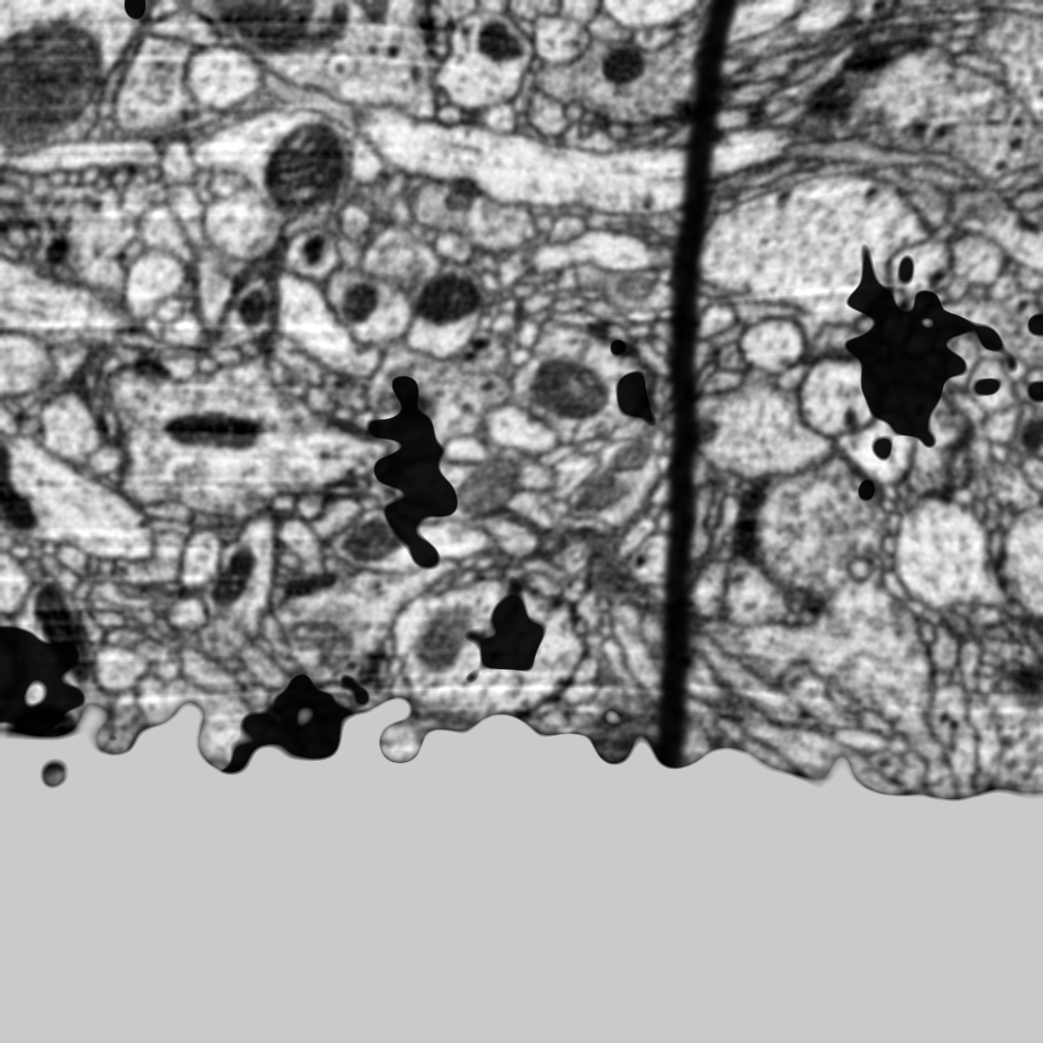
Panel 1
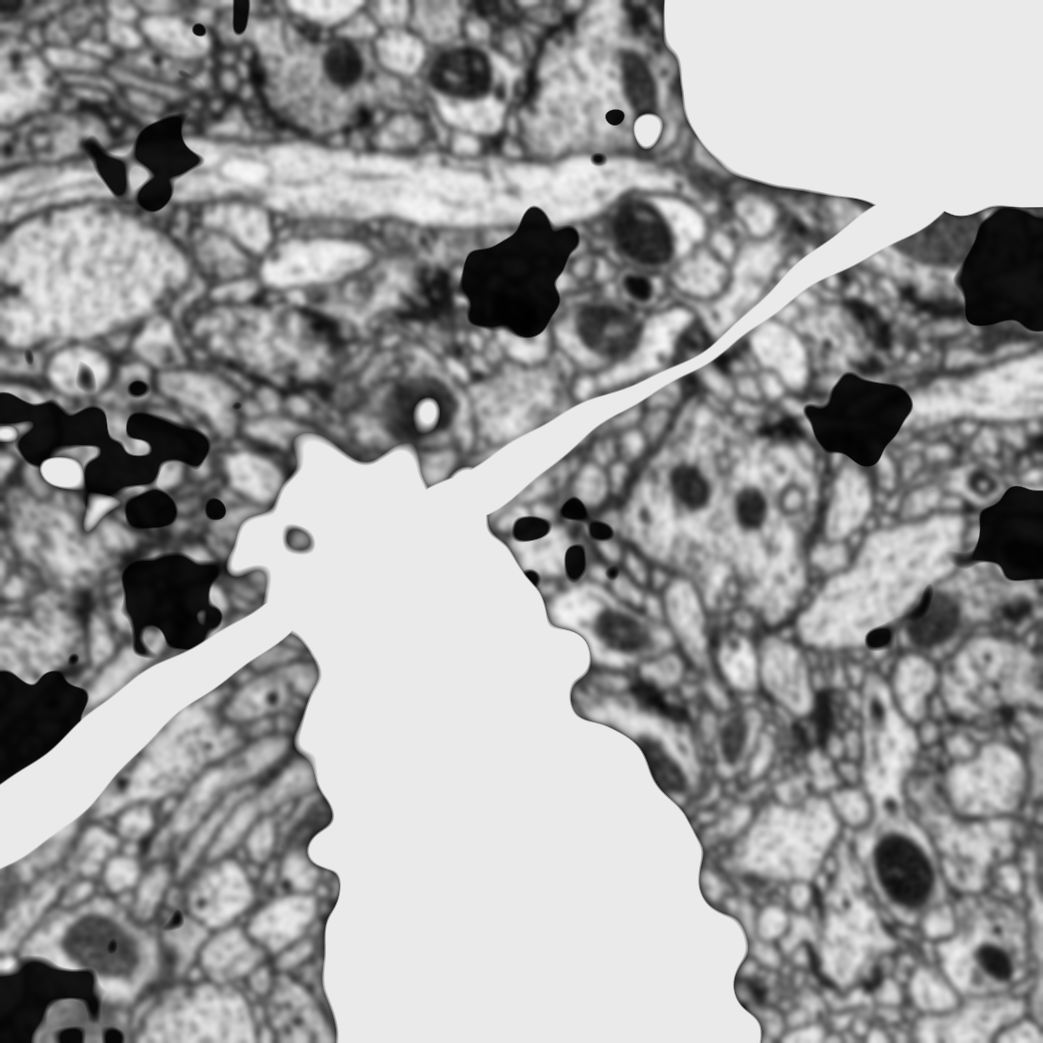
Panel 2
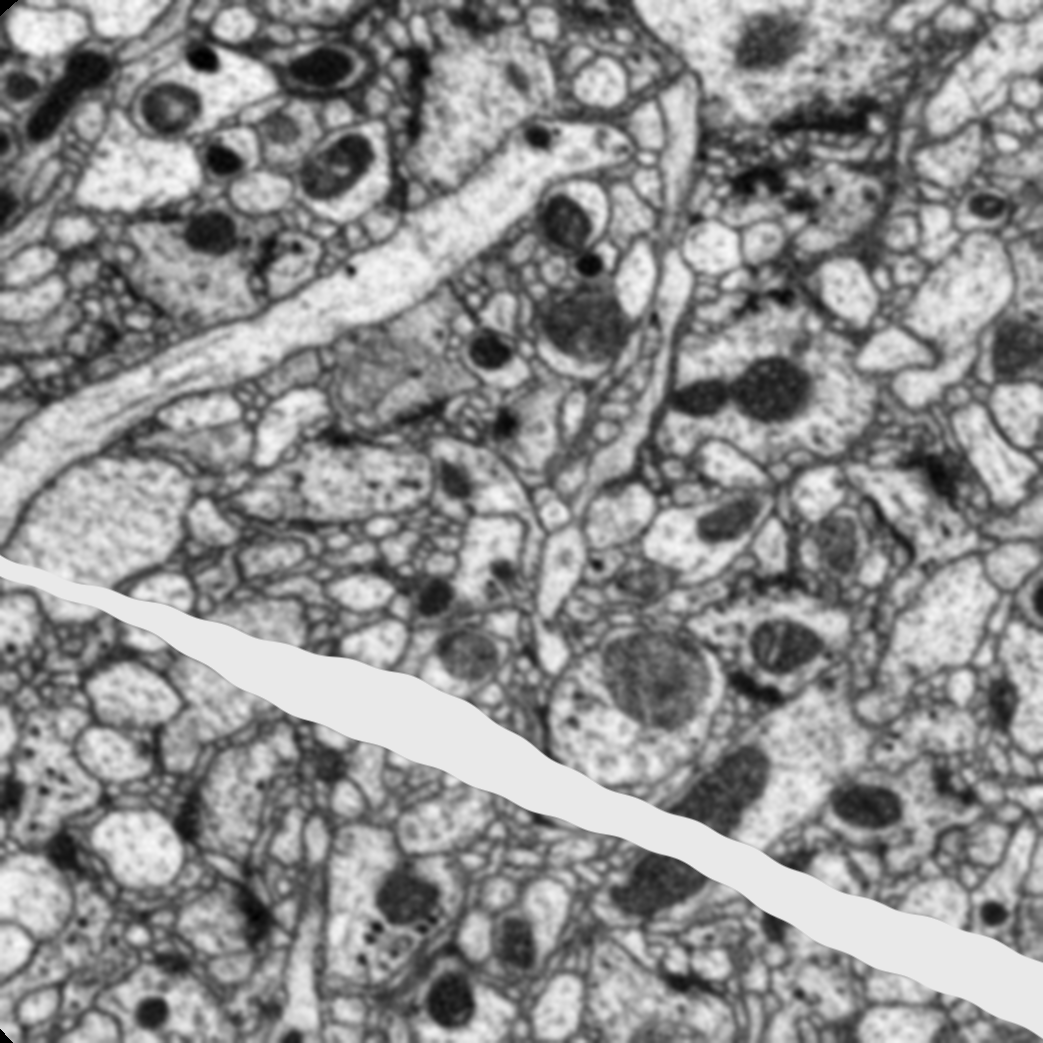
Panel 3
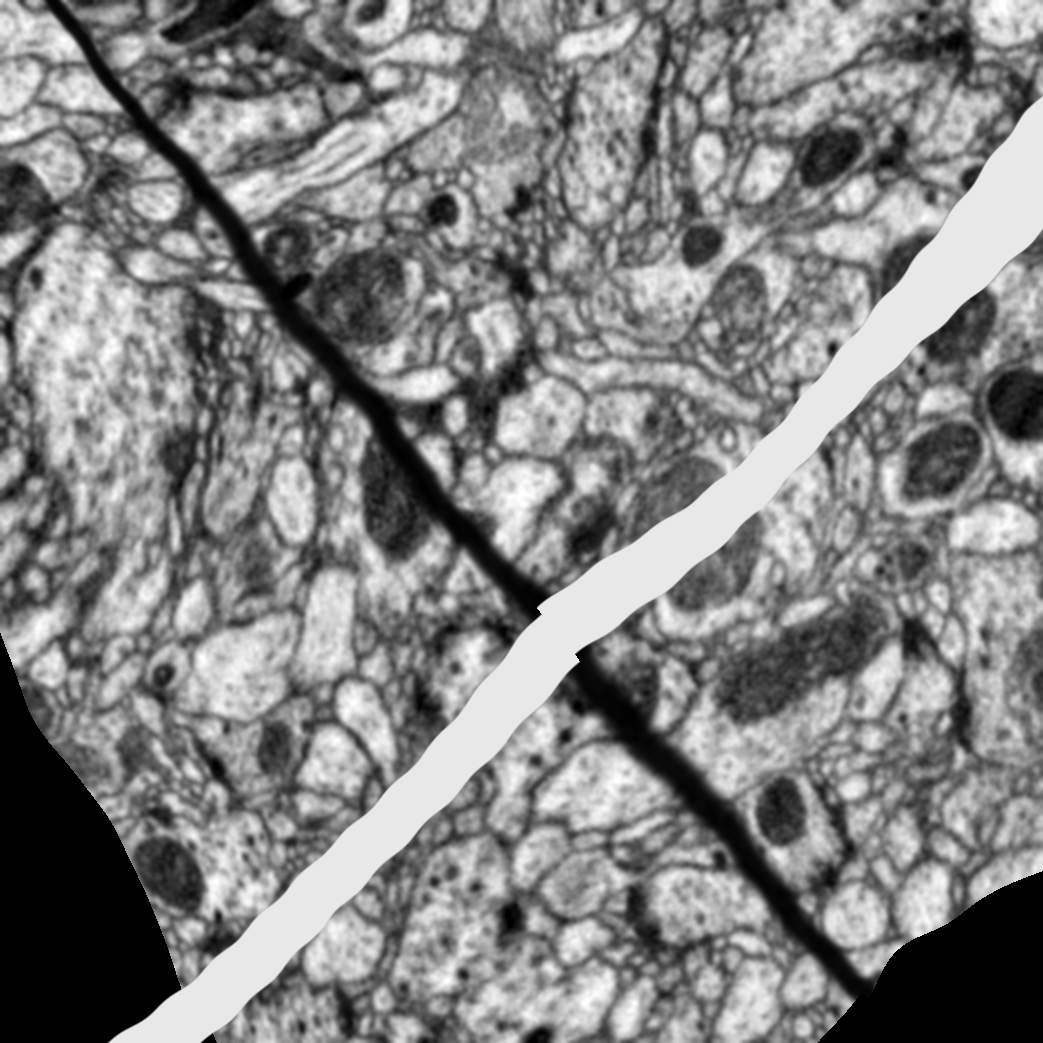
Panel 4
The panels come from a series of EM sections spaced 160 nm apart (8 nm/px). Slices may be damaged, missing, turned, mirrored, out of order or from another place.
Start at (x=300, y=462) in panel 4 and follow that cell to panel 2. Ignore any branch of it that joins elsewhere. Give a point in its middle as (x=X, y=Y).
(x=852, y=503)

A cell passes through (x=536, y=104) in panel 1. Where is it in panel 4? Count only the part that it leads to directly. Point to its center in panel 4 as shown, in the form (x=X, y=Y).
(x=466, y=4)

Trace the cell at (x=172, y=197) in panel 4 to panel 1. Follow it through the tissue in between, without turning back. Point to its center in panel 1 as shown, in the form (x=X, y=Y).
(x=220, y=76)

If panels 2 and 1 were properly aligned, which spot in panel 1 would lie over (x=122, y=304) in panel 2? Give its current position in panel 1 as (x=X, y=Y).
(x=760, y=276)

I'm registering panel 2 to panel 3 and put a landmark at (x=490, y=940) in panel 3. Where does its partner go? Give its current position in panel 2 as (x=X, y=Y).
(x=279, y=812)

